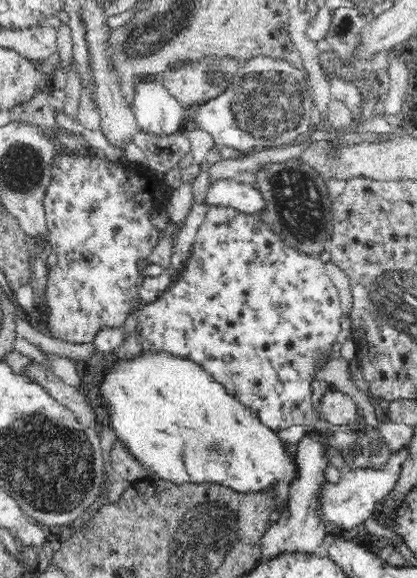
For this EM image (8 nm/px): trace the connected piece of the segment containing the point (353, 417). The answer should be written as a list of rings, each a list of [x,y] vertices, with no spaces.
[[[327,391],[318,408],[319,417],[328,420],[332,425],[350,425],[358,421],[358,408],[348,394]]]

